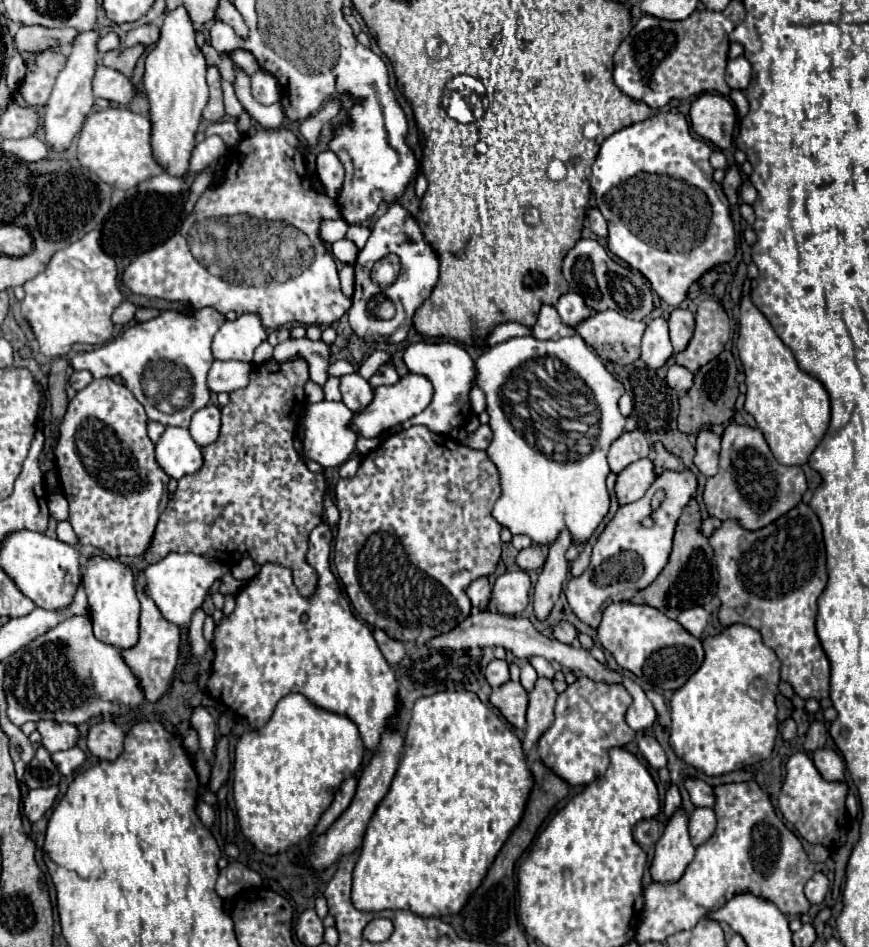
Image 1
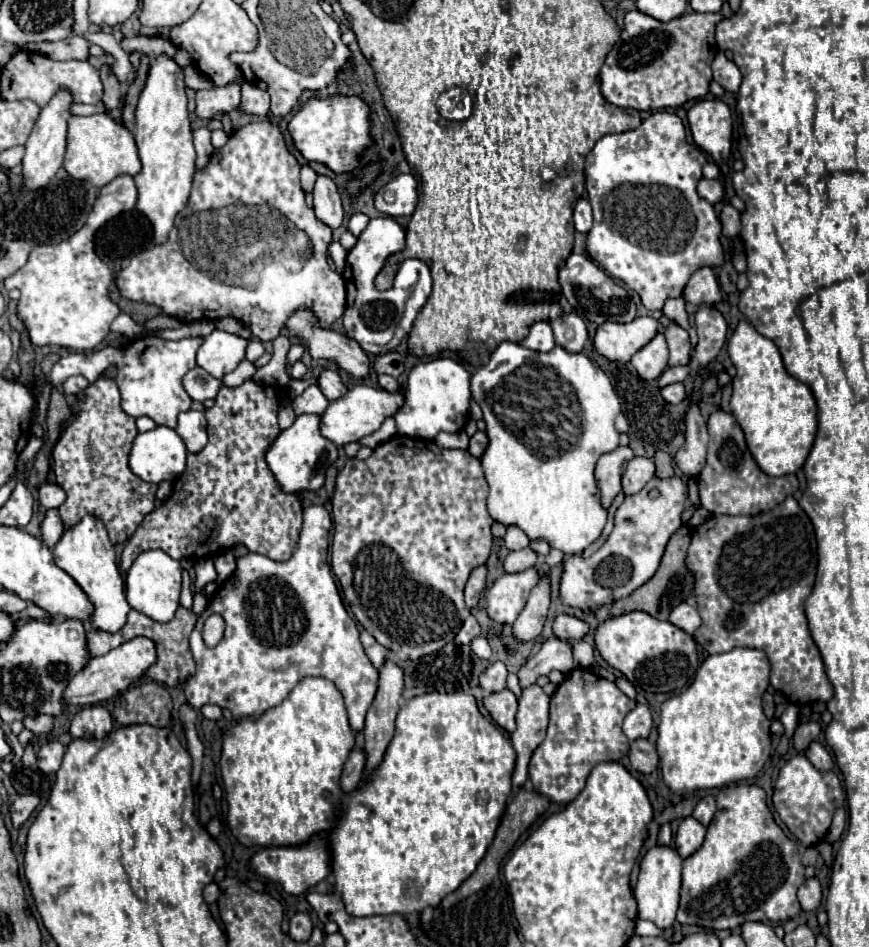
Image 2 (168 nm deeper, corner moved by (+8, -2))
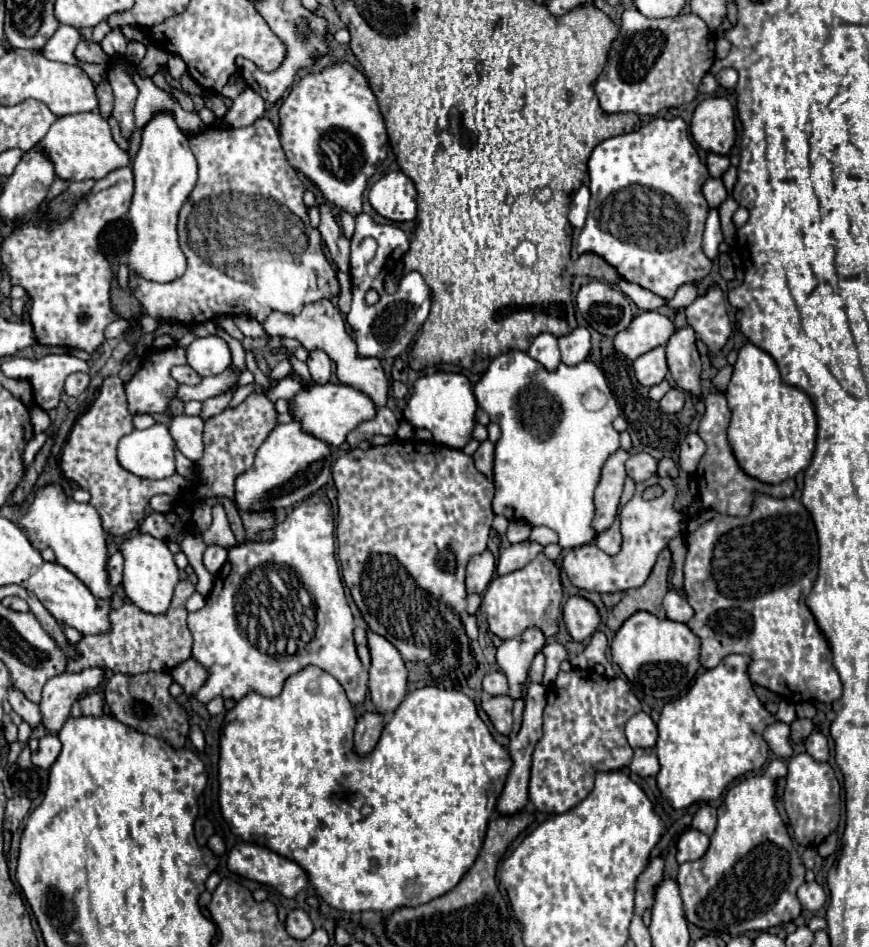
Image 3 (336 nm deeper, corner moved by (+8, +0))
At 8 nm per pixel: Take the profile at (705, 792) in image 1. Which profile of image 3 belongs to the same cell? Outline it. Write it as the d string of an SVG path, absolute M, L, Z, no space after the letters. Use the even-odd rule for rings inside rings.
M702 805L698 809L698 813L694 815L694 821L692 821L692 827L706 833L708 837L714 833L716 829L716 807L712 805Z

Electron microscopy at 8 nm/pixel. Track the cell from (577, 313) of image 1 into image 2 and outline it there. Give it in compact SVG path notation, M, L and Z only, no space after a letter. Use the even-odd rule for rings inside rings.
M566 313L550 321L556 343L568 351L582 351L588 341L586 323L576 313Z

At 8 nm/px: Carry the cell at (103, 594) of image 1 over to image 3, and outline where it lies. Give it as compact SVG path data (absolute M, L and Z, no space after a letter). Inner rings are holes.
M50 483L40 487L34 501L28 505L20 519L20 529L26 529L26 537L34 549L42 551L50 547L56 555L58 565L74 573L96 597L112 597L106 573L106 537L100 523L100 515L90 503L76 503L66 495L62 485Z

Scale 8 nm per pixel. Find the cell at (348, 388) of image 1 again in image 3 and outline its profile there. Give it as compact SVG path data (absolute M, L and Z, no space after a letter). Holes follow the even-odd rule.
M314 349L308 357L308 367L310 367L310 375L314 379L314 383L328 383L330 379L330 357L320 351L320 349Z

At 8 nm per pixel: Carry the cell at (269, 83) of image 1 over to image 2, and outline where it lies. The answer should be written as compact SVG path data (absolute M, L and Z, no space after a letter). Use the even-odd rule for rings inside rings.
M244 81L242 83L242 109L244 109L244 113L254 115L254 117L266 117L268 107L270 107L270 95L264 89Z

